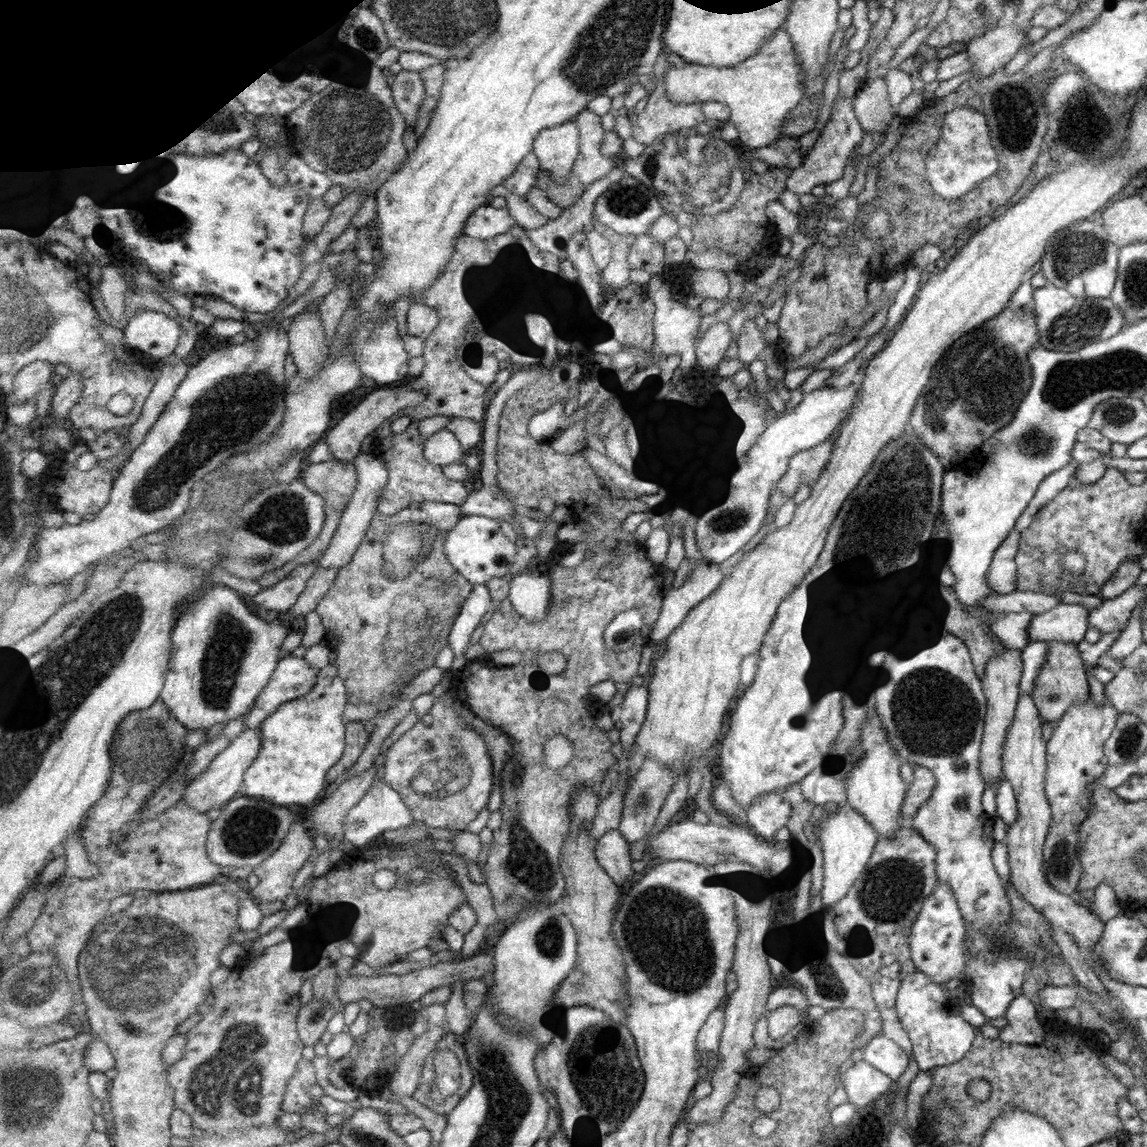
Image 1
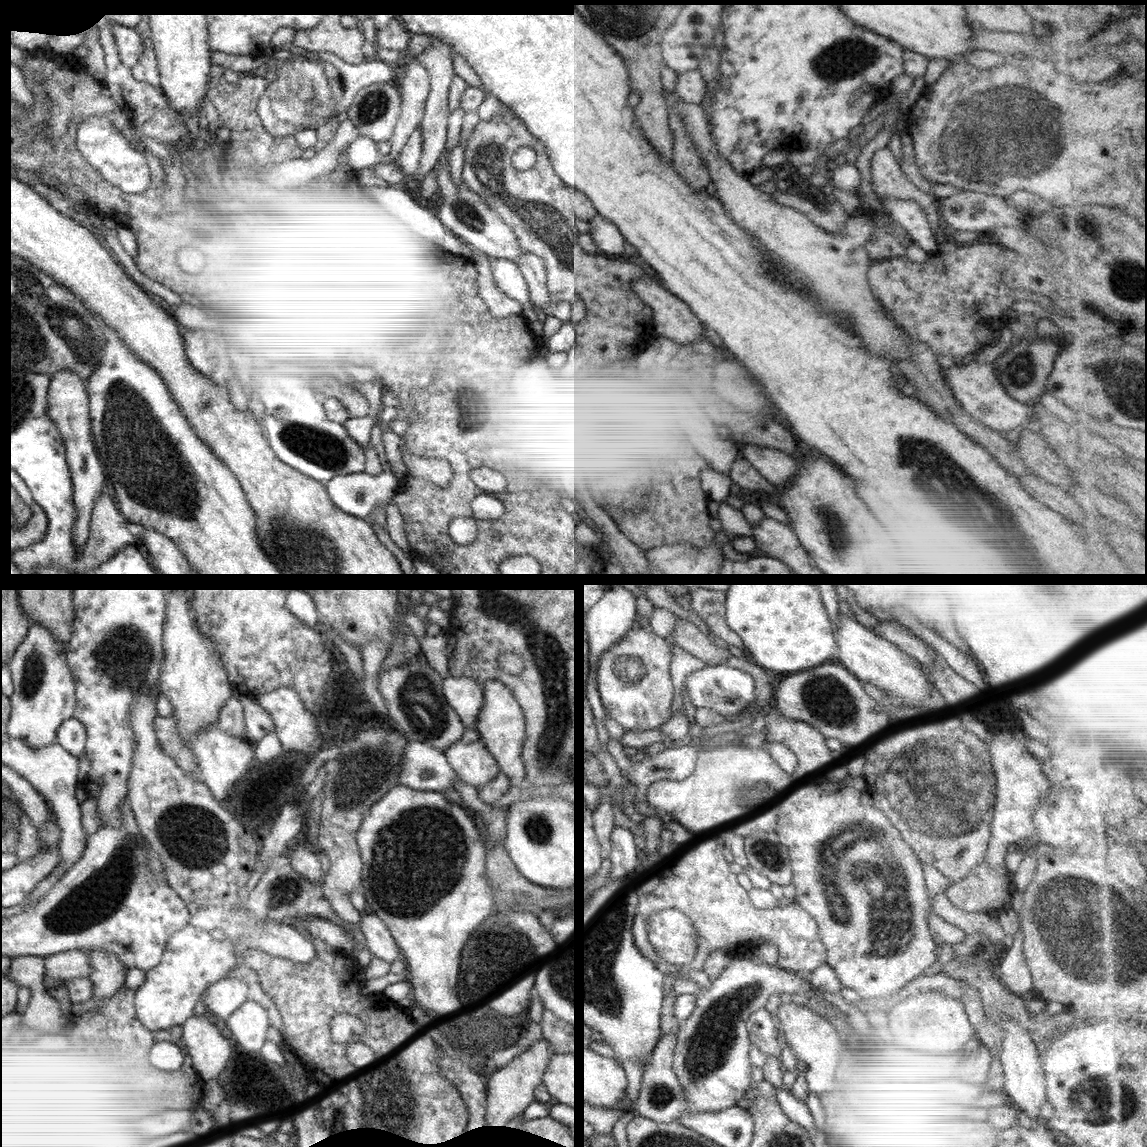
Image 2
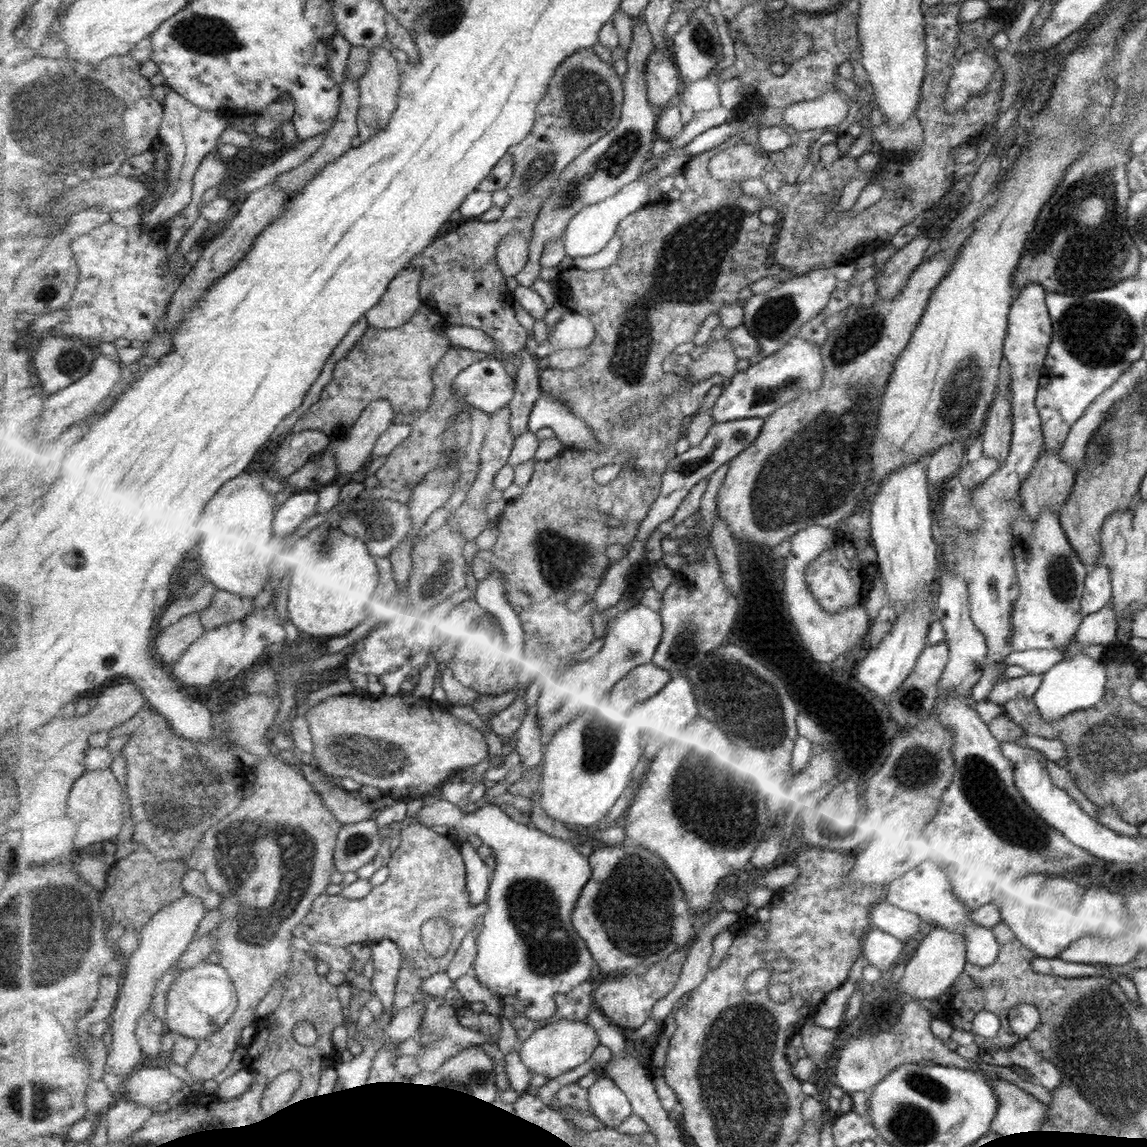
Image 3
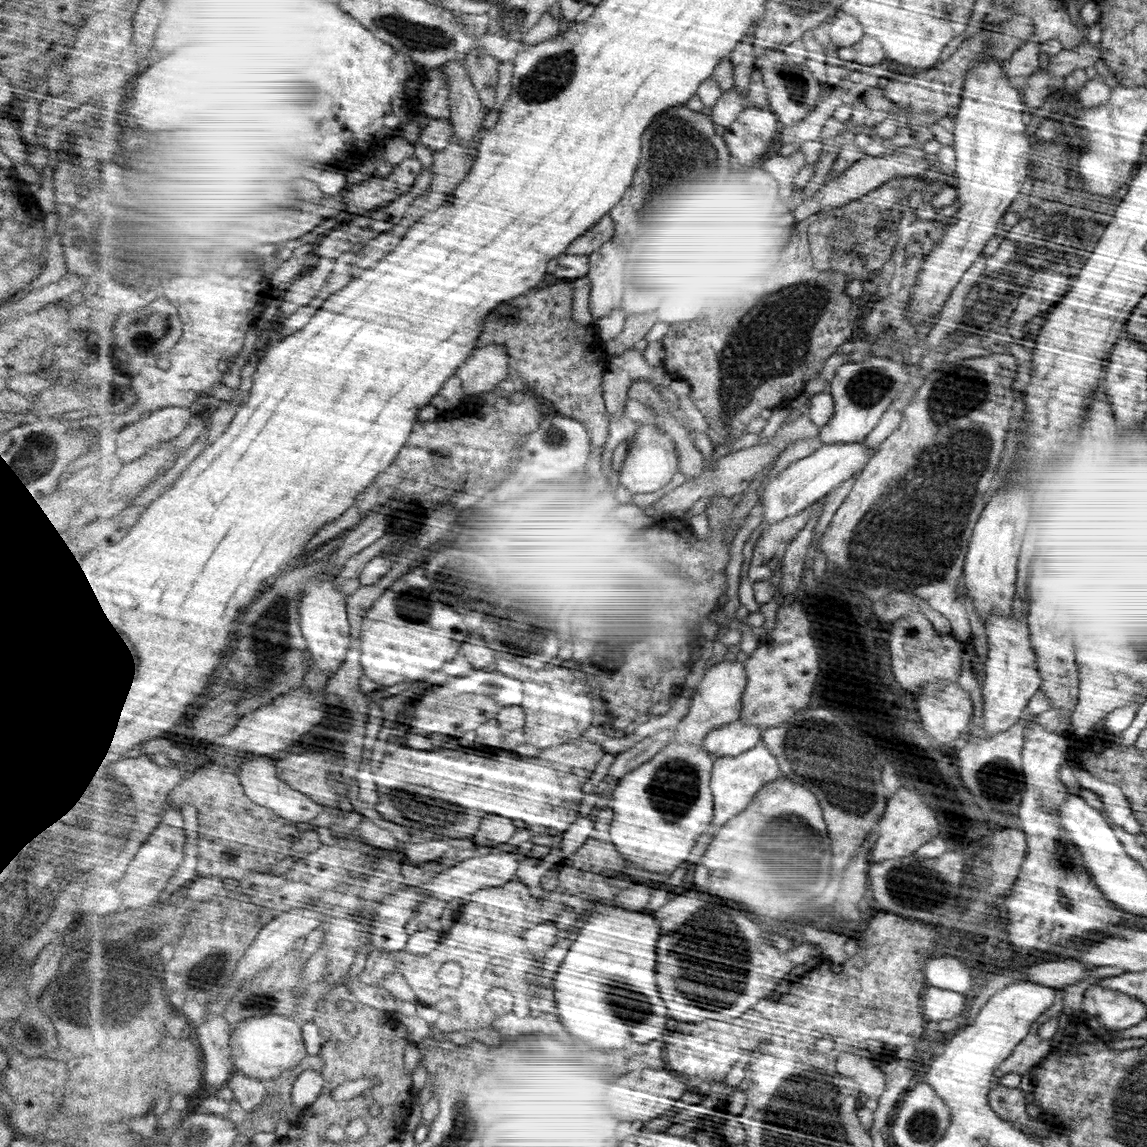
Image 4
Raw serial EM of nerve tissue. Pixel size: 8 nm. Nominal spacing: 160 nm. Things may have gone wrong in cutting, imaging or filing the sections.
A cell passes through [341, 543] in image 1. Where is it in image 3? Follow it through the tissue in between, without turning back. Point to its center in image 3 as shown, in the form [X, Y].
[352, 454]

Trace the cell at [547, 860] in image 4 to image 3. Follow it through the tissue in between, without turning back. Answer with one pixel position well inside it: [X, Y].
[479, 876]

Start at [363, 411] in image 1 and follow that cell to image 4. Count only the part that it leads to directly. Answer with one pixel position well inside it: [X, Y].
[488, 366]

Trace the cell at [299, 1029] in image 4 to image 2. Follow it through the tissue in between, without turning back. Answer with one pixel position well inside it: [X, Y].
[930, 1024]

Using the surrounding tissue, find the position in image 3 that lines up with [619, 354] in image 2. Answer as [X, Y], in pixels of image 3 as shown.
[464, 322]

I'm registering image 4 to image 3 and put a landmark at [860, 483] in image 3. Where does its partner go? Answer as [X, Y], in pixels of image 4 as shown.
[954, 554]

